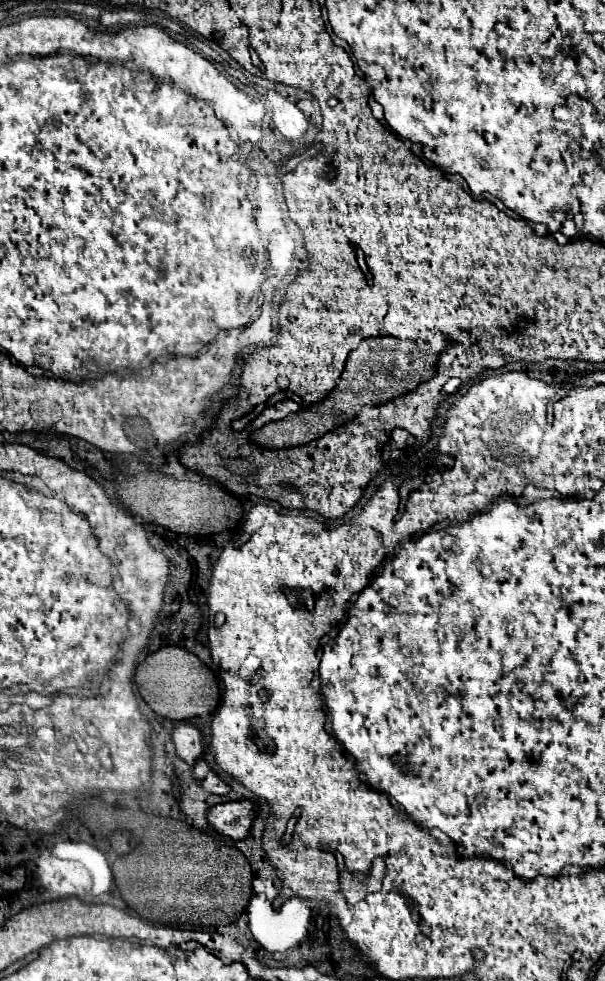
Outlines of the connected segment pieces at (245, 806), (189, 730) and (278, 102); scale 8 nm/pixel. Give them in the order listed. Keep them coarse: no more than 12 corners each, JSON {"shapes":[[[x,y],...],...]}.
{"shapes":[[[251,800],[217,804],[209,824],[231,840],[251,832]],[[179,724],[173,744],[189,766],[203,754],[203,736],[191,724]],[[287,98],[271,102],[275,128],[287,140],[301,140],[307,118]]]}

